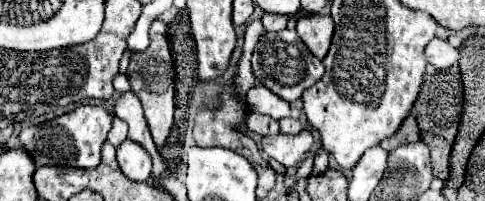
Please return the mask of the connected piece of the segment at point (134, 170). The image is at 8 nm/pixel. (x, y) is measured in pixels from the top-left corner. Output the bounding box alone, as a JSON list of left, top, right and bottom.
[118,140,152,182]

